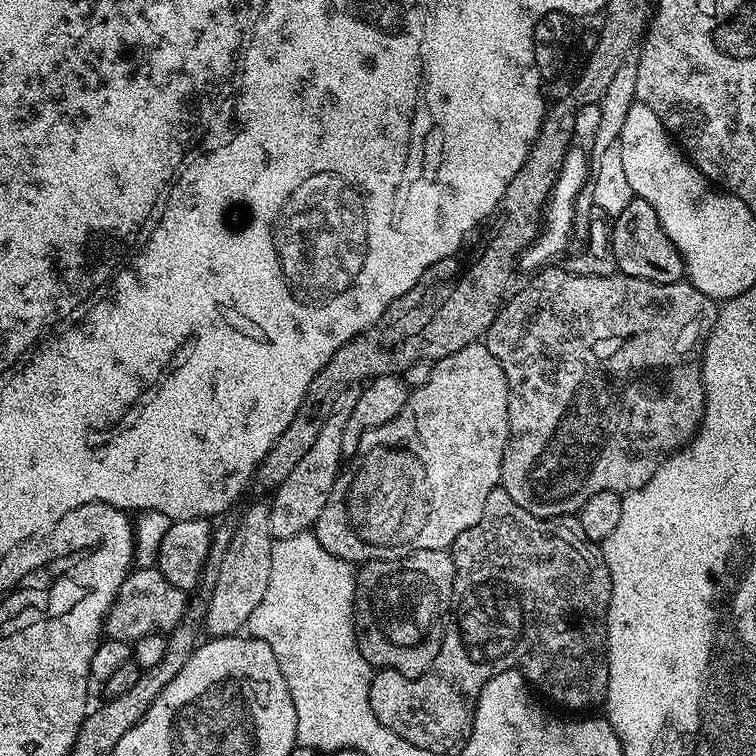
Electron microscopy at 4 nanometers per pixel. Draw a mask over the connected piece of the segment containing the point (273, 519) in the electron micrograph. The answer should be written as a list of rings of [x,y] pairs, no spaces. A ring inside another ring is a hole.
[[[334,414],[322,426],[314,446],[286,474],[286,478],[277,485],[270,496],[270,534],[276,539],[294,538],[294,534],[309,531],[326,506],[326,498],[330,498],[330,490],[334,490],[334,482],[340,476],[342,461],[345,459],[342,450],[342,434],[344,433],[345,417]]]

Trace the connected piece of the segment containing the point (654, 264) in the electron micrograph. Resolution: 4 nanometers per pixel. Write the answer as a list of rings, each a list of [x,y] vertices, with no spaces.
[[[634,198],[622,214],[614,217],[610,231],[616,267],[623,275],[659,284],[679,284],[685,279],[684,259],[662,230],[662,222],[658,222],[658,214],[654,214],[654,206],[650,206],[650,202]]]

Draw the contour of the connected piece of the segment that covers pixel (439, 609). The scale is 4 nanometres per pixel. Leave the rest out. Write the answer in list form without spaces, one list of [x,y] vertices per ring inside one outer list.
[[[422,550],[405,556],[399,562],[384,562],[385,570],[376,581],[367,587],[356,587],[356,597],[352,603],[352,624],[356,628],[356,645],[373,669],[389,668],[398,670],[403,676],[421,676],[438,658],[438,650],[444,645],[446,617],[452,602],[452,587],[456,571],[451,551]]]

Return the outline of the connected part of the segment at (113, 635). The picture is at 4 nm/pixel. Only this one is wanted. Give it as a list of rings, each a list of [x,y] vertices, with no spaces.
[[[137,567],[129,572],[122,582],[104,619],[103,635],[110,640],[121,640],[131,644],[133,640],[146,638],[146,634],[173,632],[185,619],[184,611],[188,608],[188,599],[181,588],[166,582],[159,568]]]

